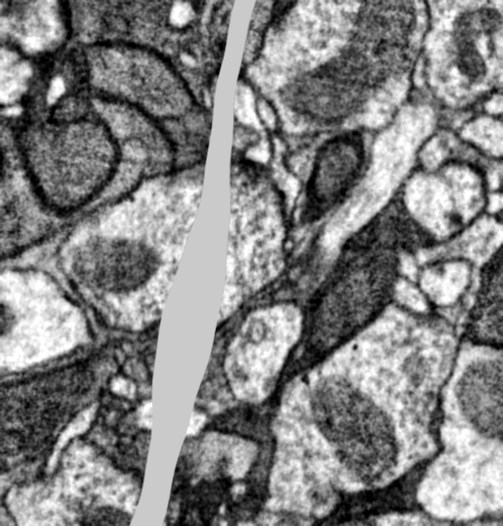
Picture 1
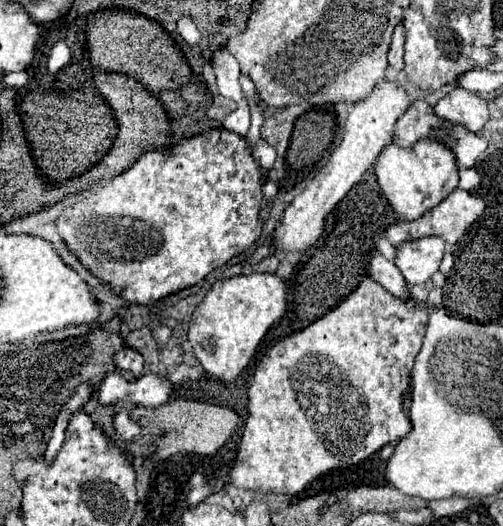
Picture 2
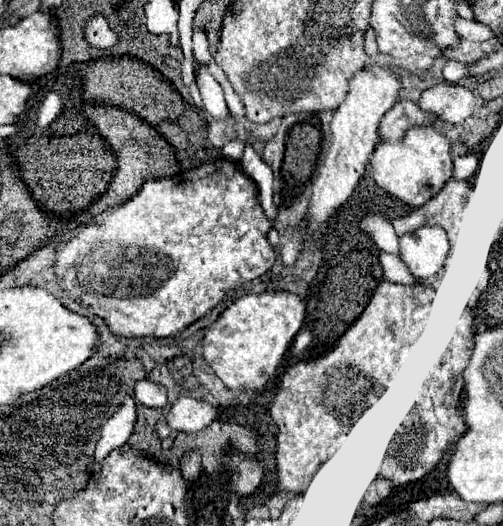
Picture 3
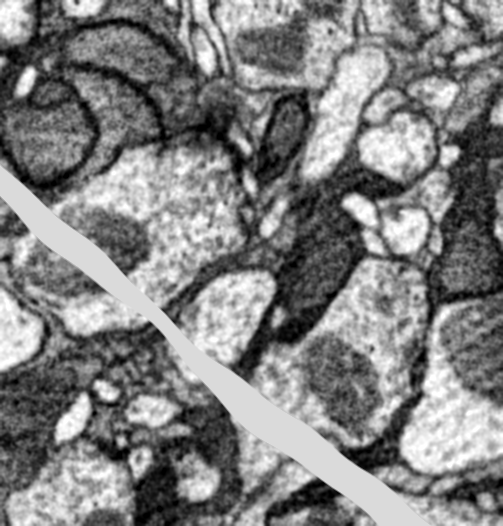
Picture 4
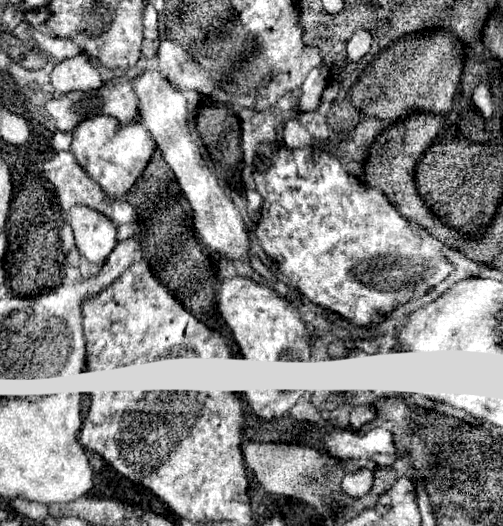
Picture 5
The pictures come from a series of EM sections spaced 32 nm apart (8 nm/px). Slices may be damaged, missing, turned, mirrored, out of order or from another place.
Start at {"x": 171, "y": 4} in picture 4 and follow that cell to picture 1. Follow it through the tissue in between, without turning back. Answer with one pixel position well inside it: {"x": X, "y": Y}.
{"x": 182, "y": 14}

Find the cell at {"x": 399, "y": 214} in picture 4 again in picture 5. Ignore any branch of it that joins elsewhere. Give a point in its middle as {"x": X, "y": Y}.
{"x": 95, "y": 238}

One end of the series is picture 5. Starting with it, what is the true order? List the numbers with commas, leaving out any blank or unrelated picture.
5, 2, 1, 3, 4

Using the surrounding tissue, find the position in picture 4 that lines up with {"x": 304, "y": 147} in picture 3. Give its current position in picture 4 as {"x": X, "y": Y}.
{"x": 292, "y": 122}

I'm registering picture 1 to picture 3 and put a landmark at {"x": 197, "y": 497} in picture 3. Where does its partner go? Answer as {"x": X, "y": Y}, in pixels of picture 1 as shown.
{"x": 182, "y": 501}

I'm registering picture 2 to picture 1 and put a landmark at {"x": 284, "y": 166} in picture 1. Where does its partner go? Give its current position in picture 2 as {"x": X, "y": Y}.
{"x": 258, "y": 137}

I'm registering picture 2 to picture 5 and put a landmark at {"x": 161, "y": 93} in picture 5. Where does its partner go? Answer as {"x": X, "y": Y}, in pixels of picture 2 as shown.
{"x": 378, "y": 107}

